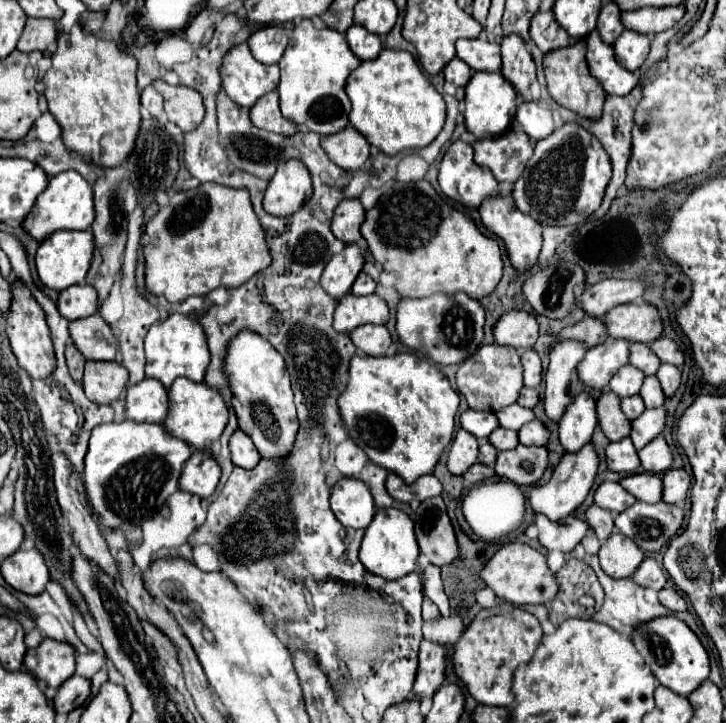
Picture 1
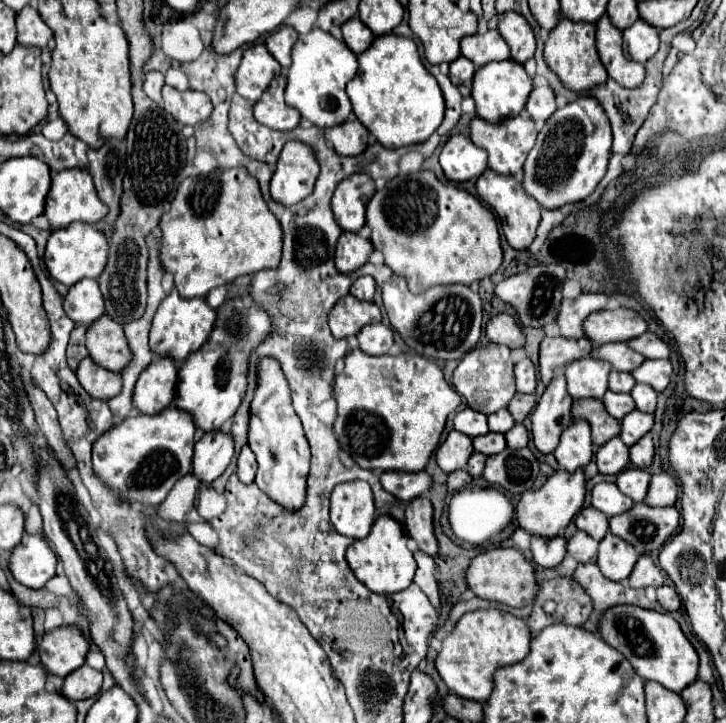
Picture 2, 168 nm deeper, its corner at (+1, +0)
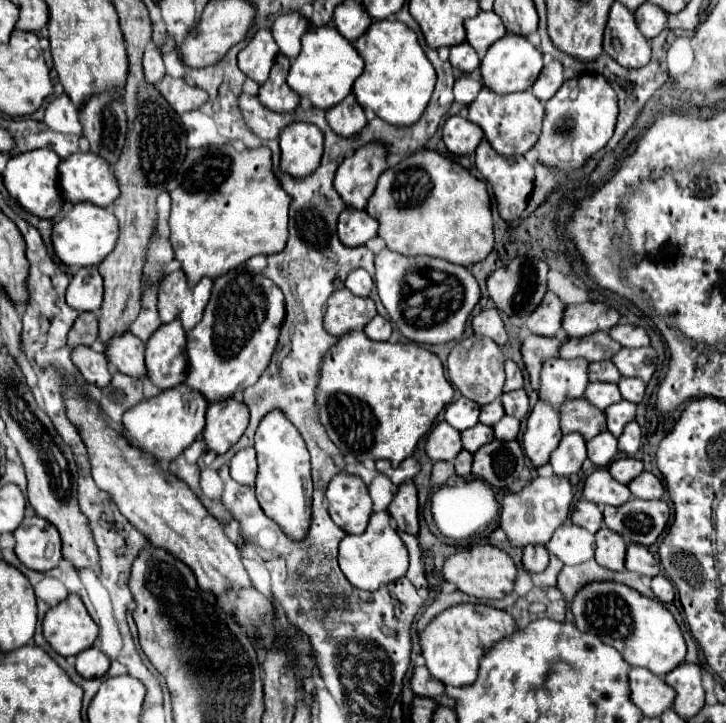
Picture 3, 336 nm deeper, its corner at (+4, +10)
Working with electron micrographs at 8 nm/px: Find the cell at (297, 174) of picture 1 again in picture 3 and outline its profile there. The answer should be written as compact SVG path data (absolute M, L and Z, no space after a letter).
M294 122L280 134L280 172L288 172L294 178L304 178L316 172L322 158L324 136L318 126Z

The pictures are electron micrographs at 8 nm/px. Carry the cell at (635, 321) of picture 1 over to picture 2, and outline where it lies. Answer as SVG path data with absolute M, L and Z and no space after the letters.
M599 310L585 318L583 332L595 344L627 342L647 330L647 322L633 310Z

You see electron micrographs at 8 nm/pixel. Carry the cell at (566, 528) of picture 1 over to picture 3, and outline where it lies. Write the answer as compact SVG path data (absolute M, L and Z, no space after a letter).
M528 544L528 548L524 548L522 562L524 562L524 568L528 572L542 572L548 566L548 560L550 560L550 554L548 554L546 546Z

